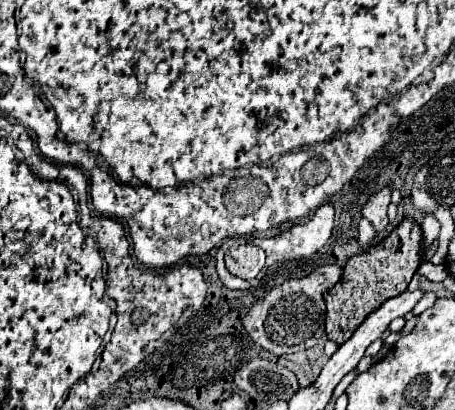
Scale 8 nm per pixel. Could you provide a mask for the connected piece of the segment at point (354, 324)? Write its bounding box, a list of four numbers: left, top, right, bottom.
[324,220,422,344]

